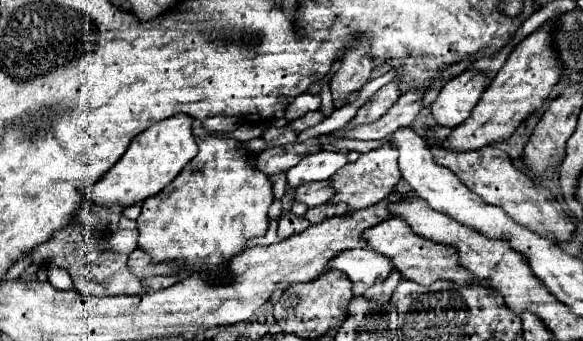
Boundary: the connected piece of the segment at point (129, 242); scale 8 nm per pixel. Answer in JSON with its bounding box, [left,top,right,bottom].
[108,230,138,254]

